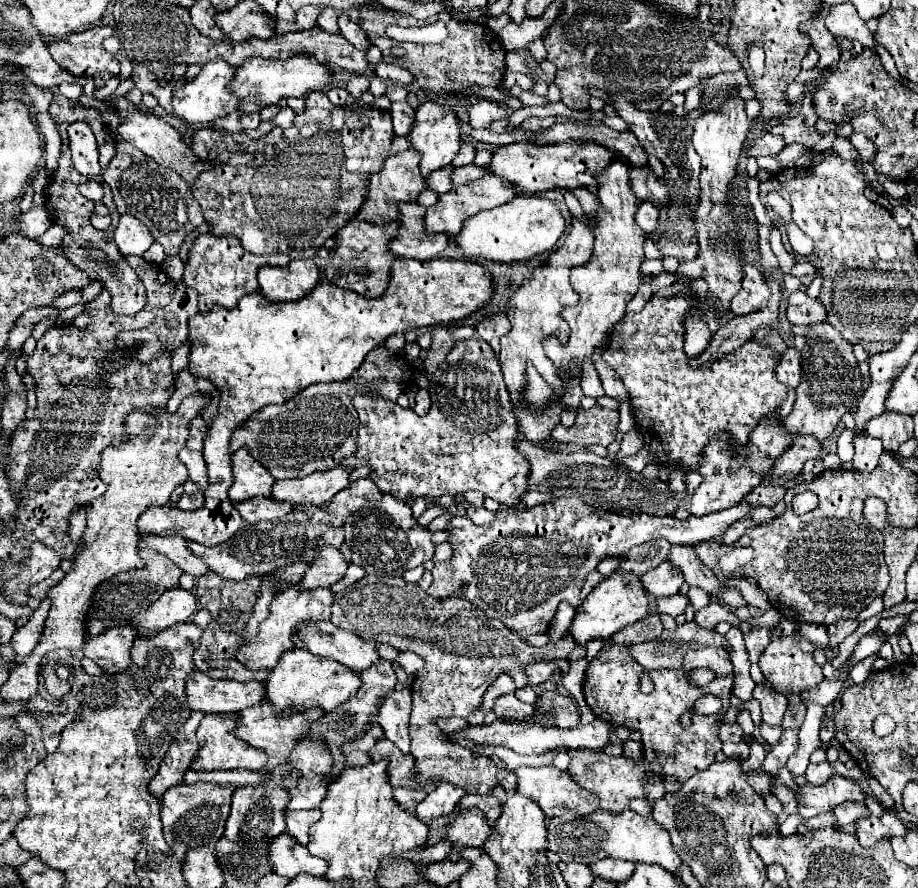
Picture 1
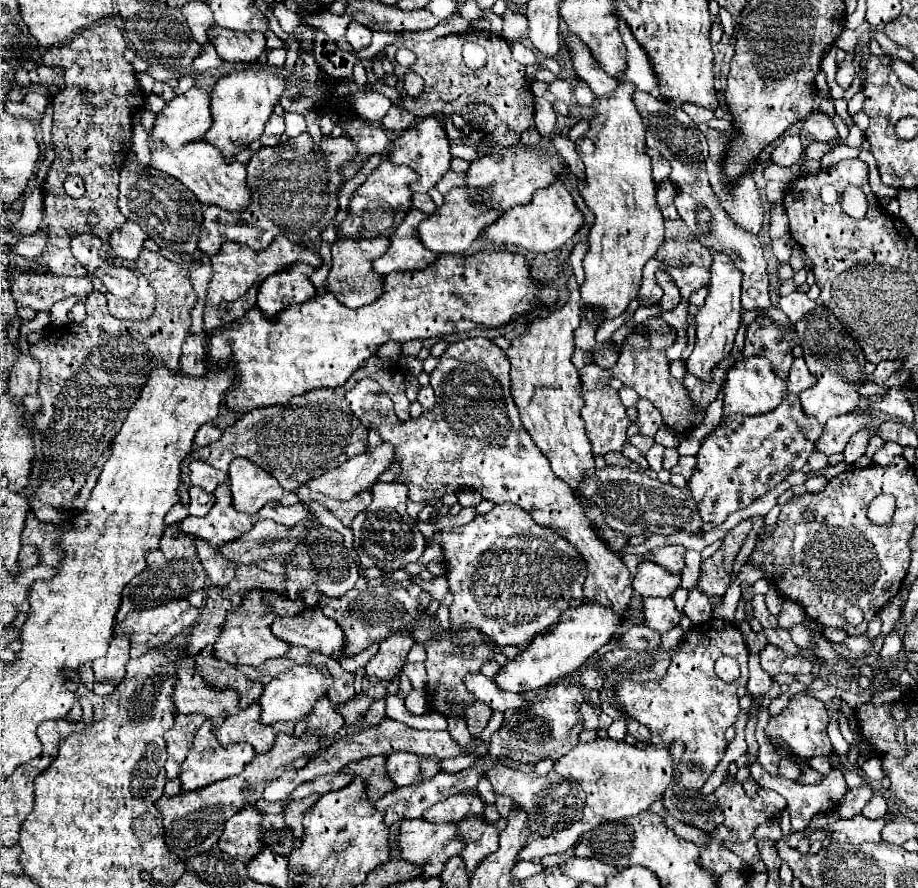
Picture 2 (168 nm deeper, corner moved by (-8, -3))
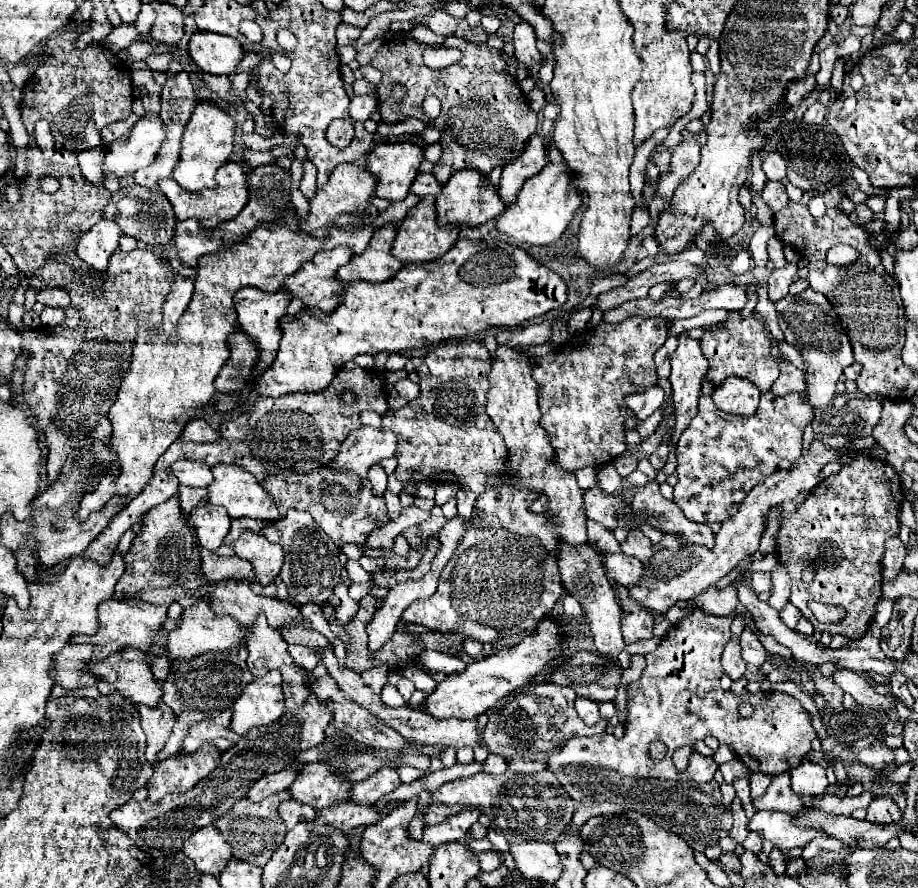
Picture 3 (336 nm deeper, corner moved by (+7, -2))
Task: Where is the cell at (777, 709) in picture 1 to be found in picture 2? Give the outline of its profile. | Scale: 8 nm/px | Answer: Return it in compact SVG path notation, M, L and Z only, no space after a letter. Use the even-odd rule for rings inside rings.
M749 654L749 682L747 682L747 690L753 696L767 696L767 692L771 690L771 676L767 672L763 672L761 664L759 664L759 654Z

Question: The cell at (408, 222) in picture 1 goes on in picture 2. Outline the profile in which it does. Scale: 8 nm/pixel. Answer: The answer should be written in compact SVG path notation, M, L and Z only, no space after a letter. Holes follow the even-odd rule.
M411 208L407 210L399 228L391 234L389 250L373 262L373 270L379 274L389 274L393 270L423 270L437 260L435 252L427 252L417 238L417 226L427 218L425 212Z

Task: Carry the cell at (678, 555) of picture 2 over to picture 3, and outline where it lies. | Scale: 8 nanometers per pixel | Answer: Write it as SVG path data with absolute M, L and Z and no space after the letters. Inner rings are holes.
M630 529L626 541L620 543L620 549L622 549L622 553L626 553L626 555L638 557L642 563L646 563L646 561L656 553L656 551L652 549L650 539L648 539L640 529Z

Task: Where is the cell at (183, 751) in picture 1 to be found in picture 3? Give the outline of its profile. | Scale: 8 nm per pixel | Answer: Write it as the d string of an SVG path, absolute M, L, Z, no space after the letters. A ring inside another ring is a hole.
M160 701L156 707L146 707L146 705L136 705L136 711L140 715L140 725L146 733L146 759L156 765L156 755L168 741L172 727L174 727L174 715L164 707Z

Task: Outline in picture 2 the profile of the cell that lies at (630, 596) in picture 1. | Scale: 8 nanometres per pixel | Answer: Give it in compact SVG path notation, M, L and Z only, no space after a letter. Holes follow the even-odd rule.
M591 600L583 602L577 608L569 608L559 618L559 624L551 626L547 632L535 636L527 650L523 650L515 660L509 660L499 676L495 678L497 686L507 692L529 692L535 688L543 688L563 676L579 670L589 656L593 656L601 646L605 646L615 632L623 626L625 620L619 620L611 608L603 608L599 604L591 604Z

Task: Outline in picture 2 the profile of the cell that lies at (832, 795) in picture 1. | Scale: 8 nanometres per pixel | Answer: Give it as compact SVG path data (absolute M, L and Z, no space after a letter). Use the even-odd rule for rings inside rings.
M753 762L753 764L751 764L751 776L753 776L753 780L755 780L759 786L763 786L763 788L773 788L775 792L779 792L779 794L787 800L787 806L789 806L789 812L791 812L791 828L793 828L793 830L803 830L813 816L817 816L819 812L833 810L833 802L835 802L835 804L841 802L841 798L845 796L847 788L849 788L847 782L845 782L843 772L837 770L837 768L833 768L833 770L825 776L823 782L813 784L813 786L805 786L805 784L799 784L799 782L787 780L787 778L775 778L775 776L771 776L769 772L765 772L759 762Z

